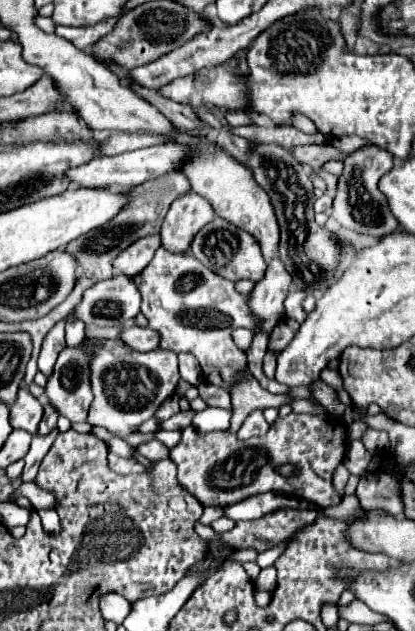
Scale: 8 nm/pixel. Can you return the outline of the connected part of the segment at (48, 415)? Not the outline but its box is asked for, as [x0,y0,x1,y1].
[38,403,58,435]

